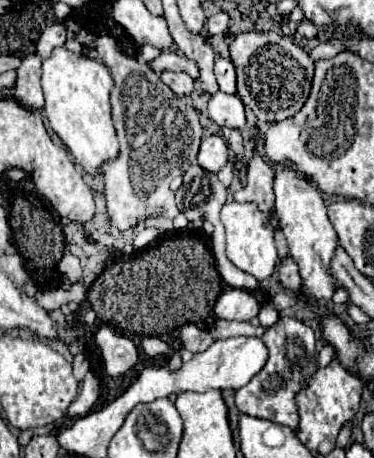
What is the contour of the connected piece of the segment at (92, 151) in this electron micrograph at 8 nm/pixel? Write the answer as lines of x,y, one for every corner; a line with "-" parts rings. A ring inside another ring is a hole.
56,47
48,59
42,61
42,89
44,89
44,113
54,133
70,149
74,159
94,175
102,161
118,155
118,139
112,125
108,93
114,87
112,75
104,63
80,53

